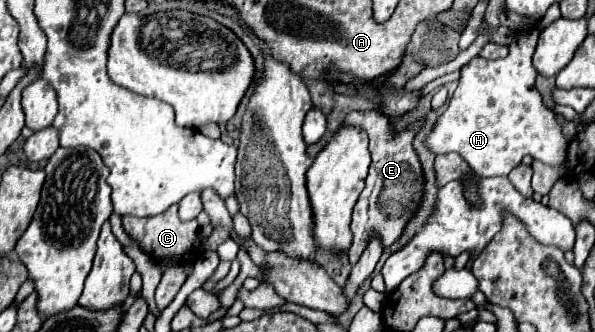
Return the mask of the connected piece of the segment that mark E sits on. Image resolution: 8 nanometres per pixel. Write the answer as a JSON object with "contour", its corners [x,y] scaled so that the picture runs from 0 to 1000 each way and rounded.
{"contour":[[[593,334],[580,352],[576,377],[613,389],[613,401],[620,407],[620,455],[624,455],[617,557],[593,630],[593,666],[590,666],[593,732],[590,750],[583,756],[587,792],[600,792],[627,696],[634,696],[640,708],[644,738],[654,744],[661,726],[671,720],[681,672],[694,654],[694,642],[704,623],[708,575],[711,575],[711,521],[708,521],[704,473],[691,437],[704,377],[691,377],[677,401],[661,401],[654,395],[654,364],[640,352],[640,340],[634,334]]]}

